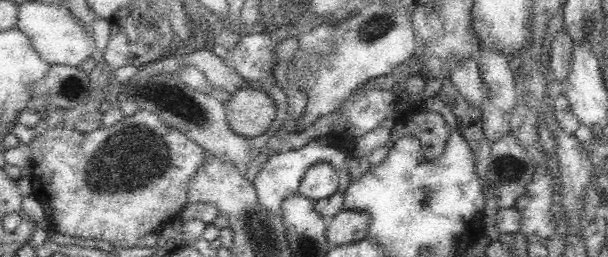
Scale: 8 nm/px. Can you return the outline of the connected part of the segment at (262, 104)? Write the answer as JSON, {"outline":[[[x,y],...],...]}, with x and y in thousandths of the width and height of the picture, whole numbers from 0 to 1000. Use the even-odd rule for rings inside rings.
{"outline":[[[416,331],[398,339],[378,370],[367,420],[377,498],[410,541],[442,506],[454,447],[449,377],[436,342]]]}

